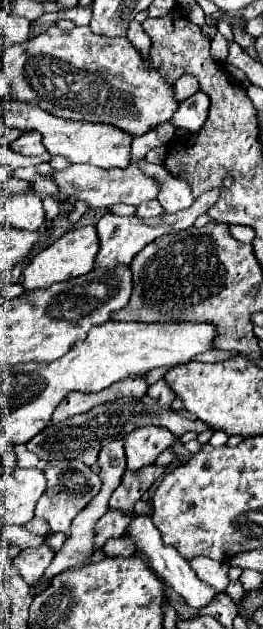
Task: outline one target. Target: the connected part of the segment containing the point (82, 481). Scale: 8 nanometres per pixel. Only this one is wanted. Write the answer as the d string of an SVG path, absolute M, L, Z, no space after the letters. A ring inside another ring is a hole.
M16 446L16 456L18 456L18 466L40 468L48 480L48 488L44 490L44 494L40 496L40 500L36 504L36 516L44 518L50 524L52 532L64 532L68 536L72 518L98 494L98 490L102 486L100 478L94 476L90 466L84 466L84 462L72 462L72 460L46 462L42 458L38 458L36 454L28 452L26 446Z

